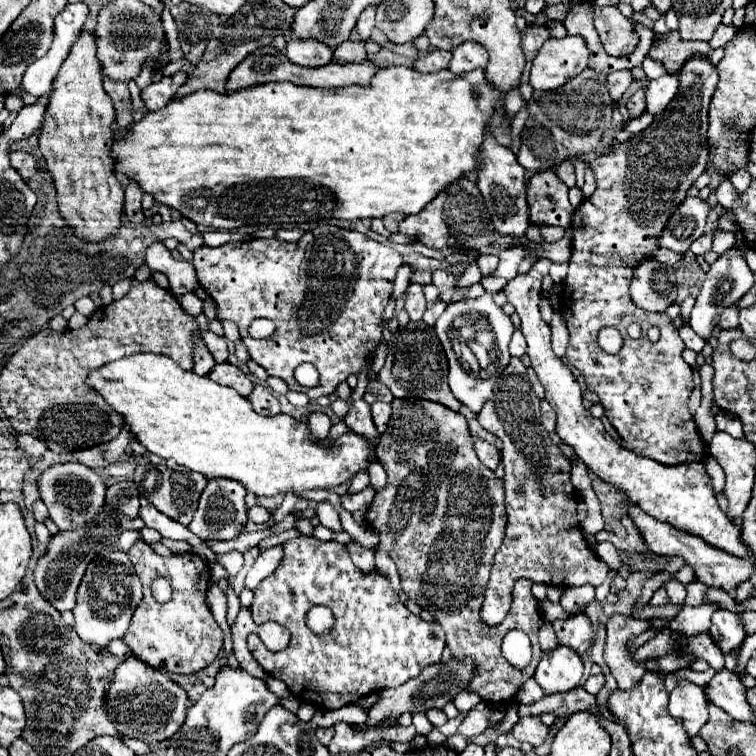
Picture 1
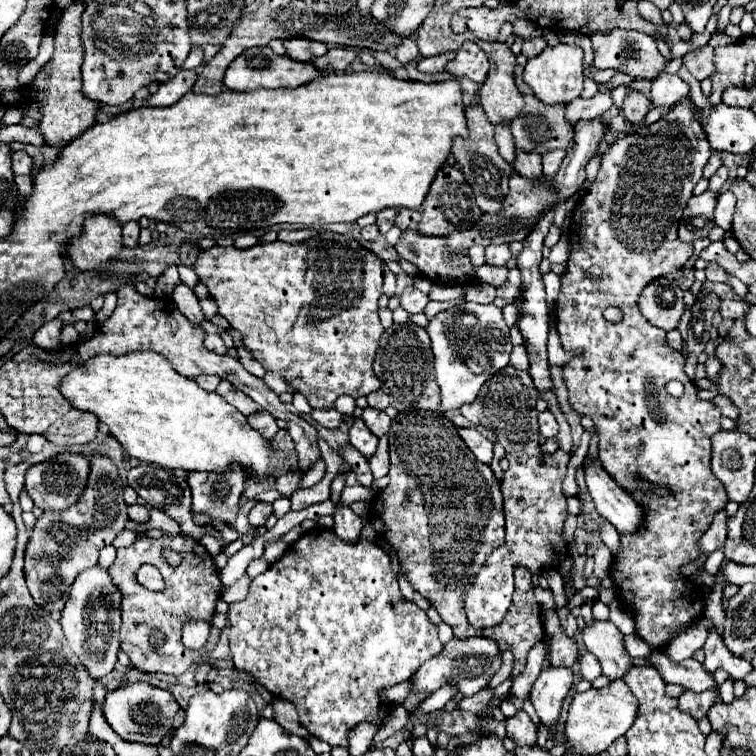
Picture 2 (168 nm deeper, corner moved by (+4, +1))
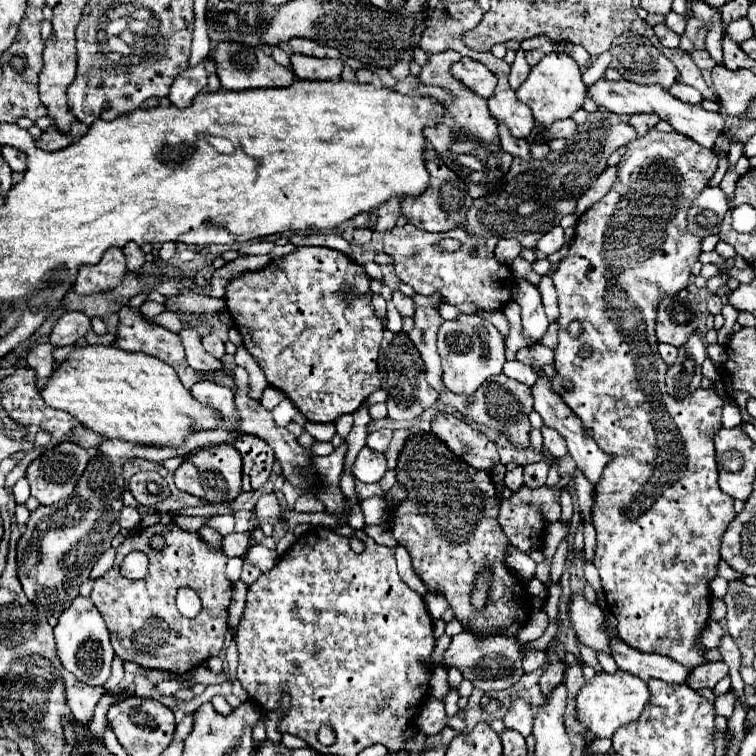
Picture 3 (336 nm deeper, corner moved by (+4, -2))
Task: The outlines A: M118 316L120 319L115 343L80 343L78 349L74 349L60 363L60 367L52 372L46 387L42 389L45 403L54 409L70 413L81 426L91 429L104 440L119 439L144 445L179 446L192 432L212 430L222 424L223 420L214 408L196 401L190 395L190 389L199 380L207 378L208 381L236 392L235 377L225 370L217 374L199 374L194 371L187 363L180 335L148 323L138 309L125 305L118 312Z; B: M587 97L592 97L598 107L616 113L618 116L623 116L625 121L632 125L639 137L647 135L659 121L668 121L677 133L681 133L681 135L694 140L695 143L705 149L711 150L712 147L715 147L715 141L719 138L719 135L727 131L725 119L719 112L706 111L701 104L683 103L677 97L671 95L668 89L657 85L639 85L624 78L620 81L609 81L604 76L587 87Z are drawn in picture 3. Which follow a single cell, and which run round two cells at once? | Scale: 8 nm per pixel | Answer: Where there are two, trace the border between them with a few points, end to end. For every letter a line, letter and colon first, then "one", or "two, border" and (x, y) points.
A: two, border (113, 343), (125, 350), (144, 352), (163, 360), (189, 390)
B: two, border (624, 117), (636, 113), (654, 113), (661, 120)

